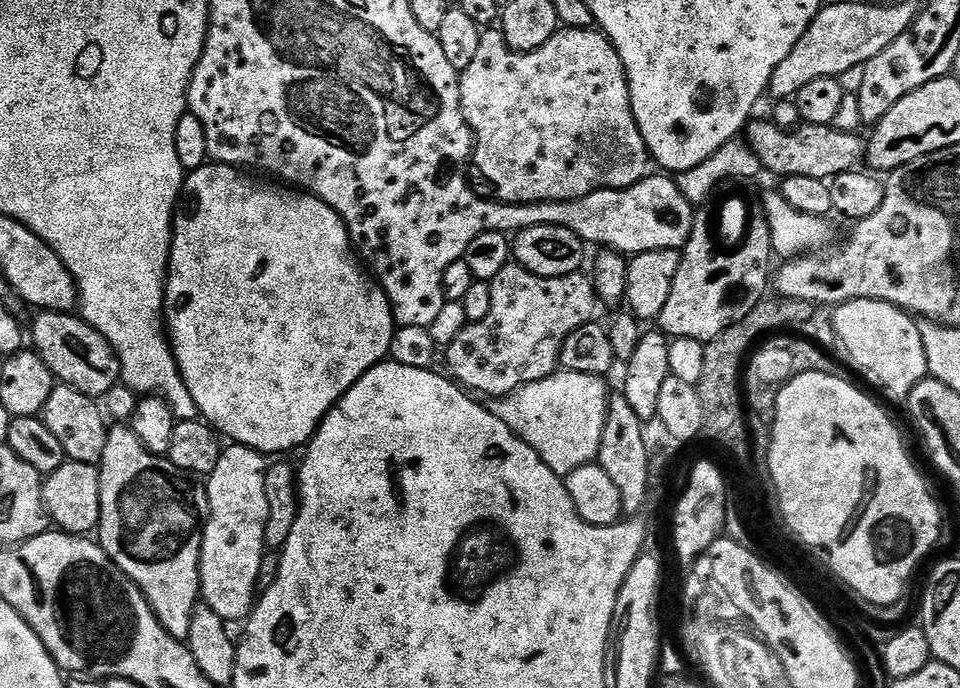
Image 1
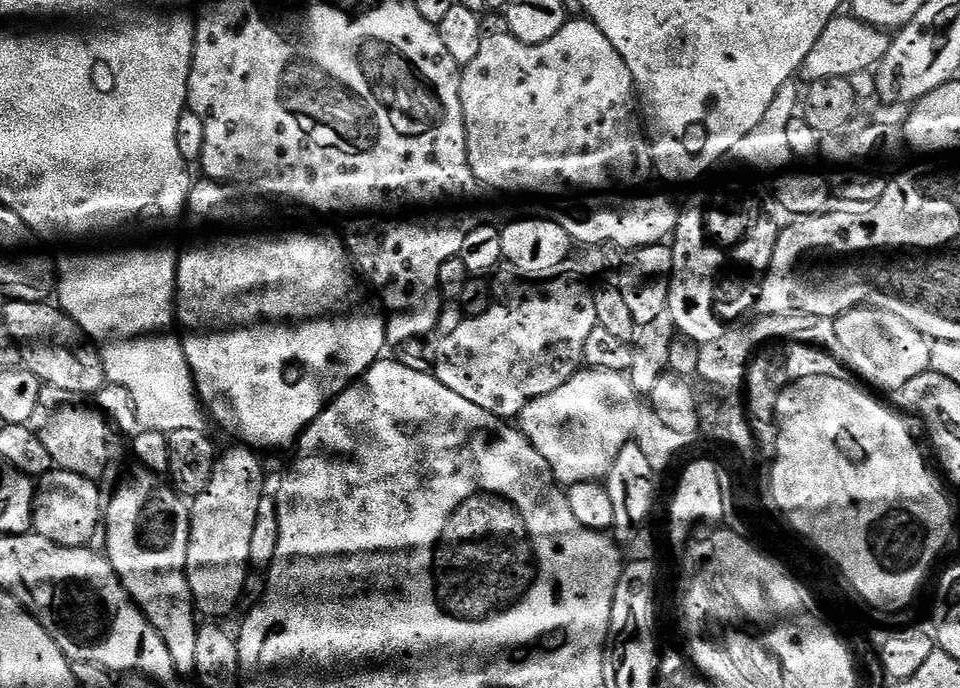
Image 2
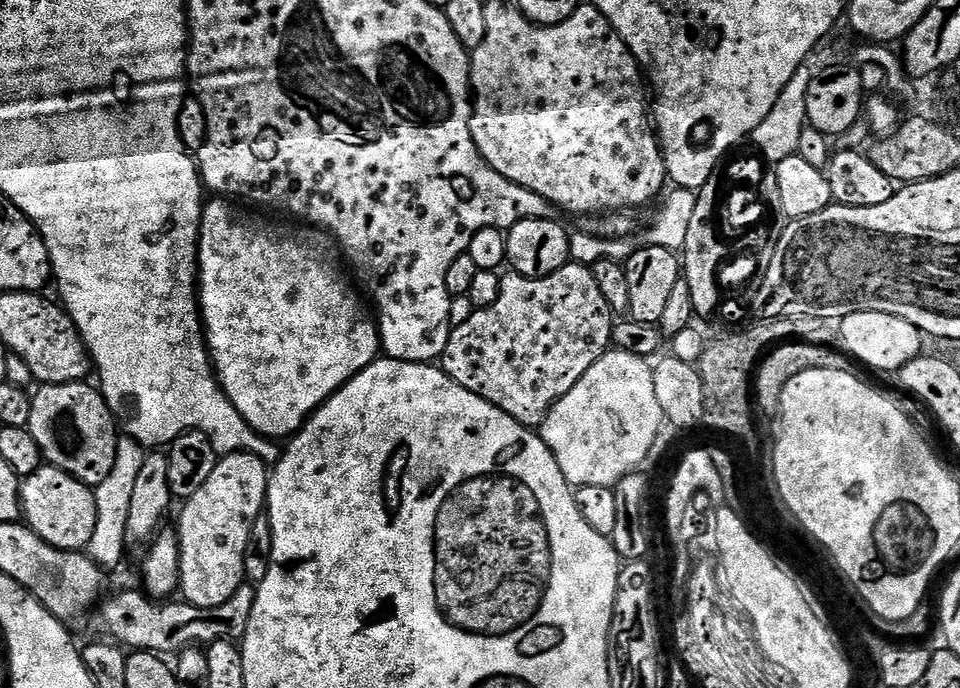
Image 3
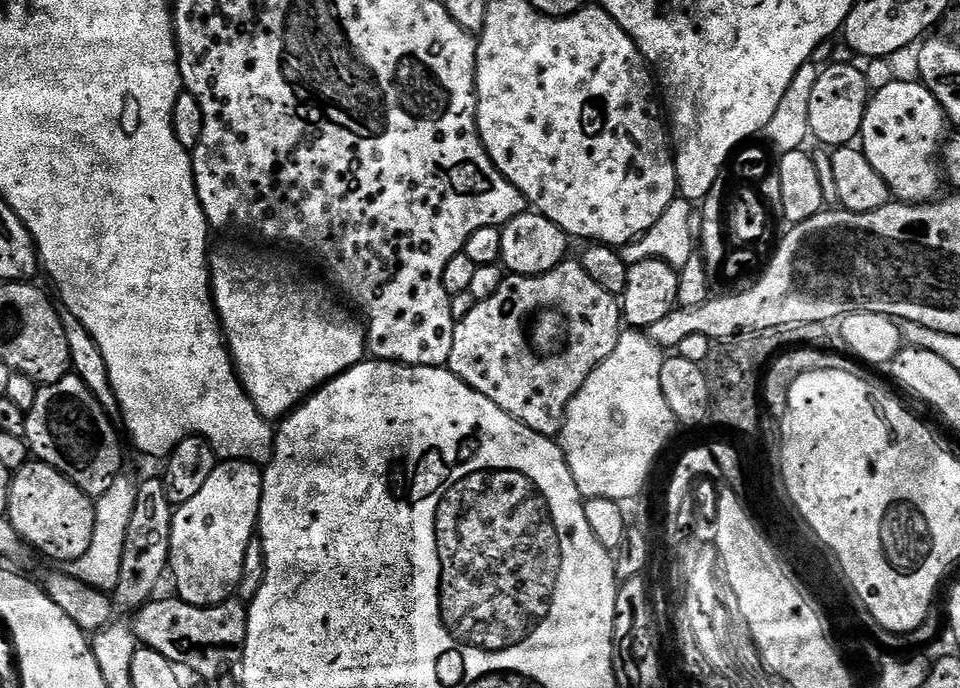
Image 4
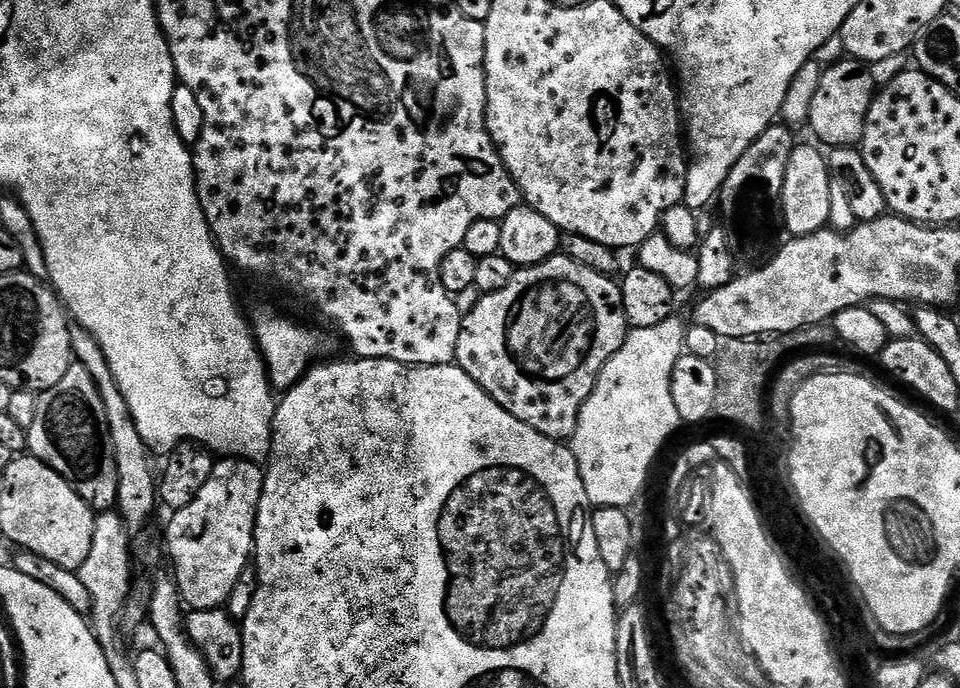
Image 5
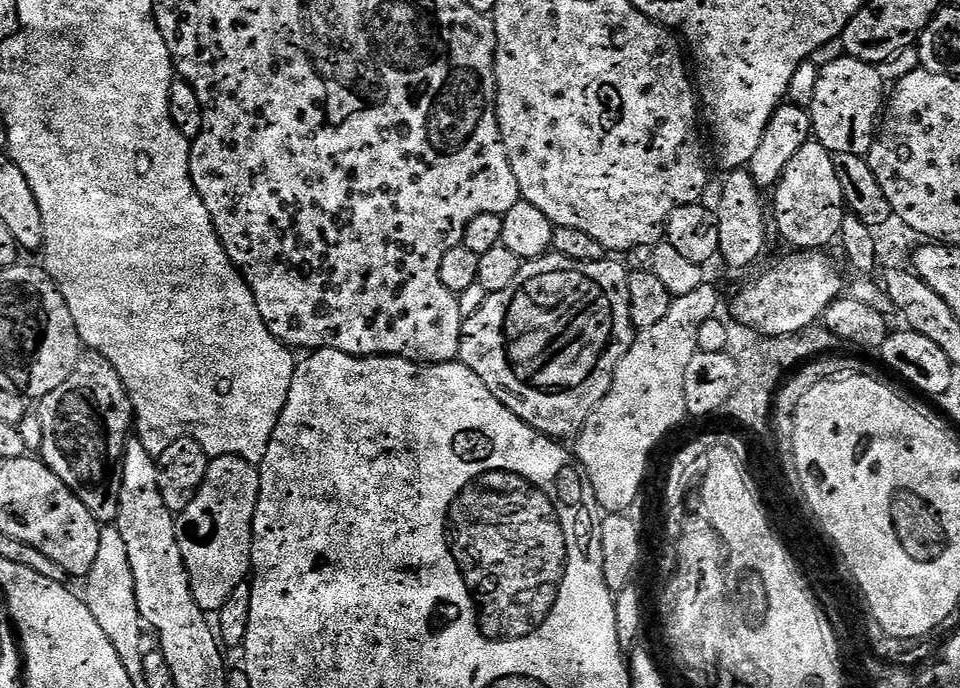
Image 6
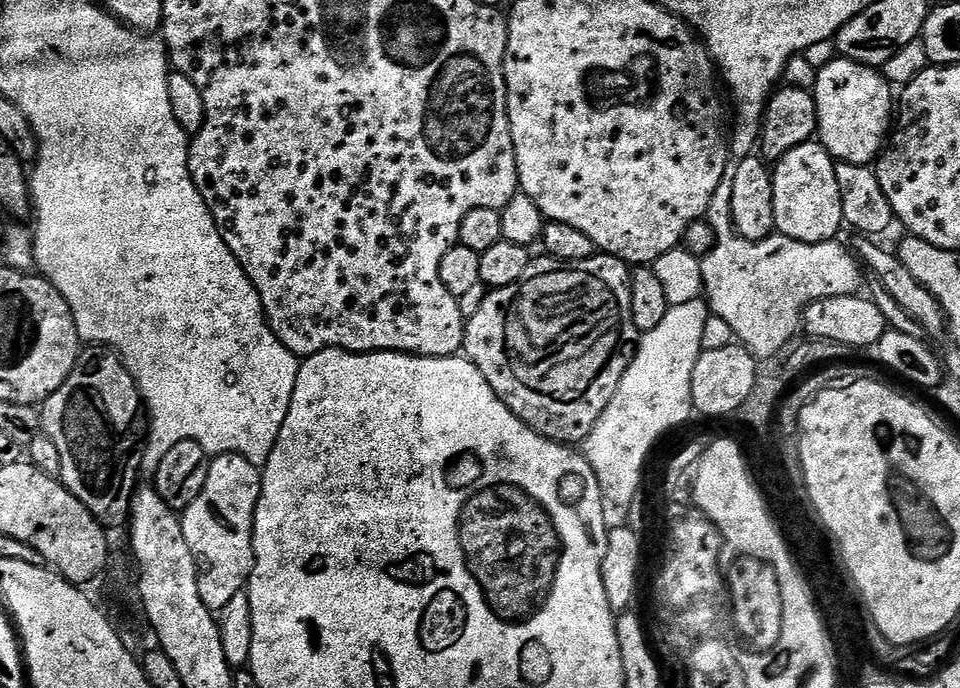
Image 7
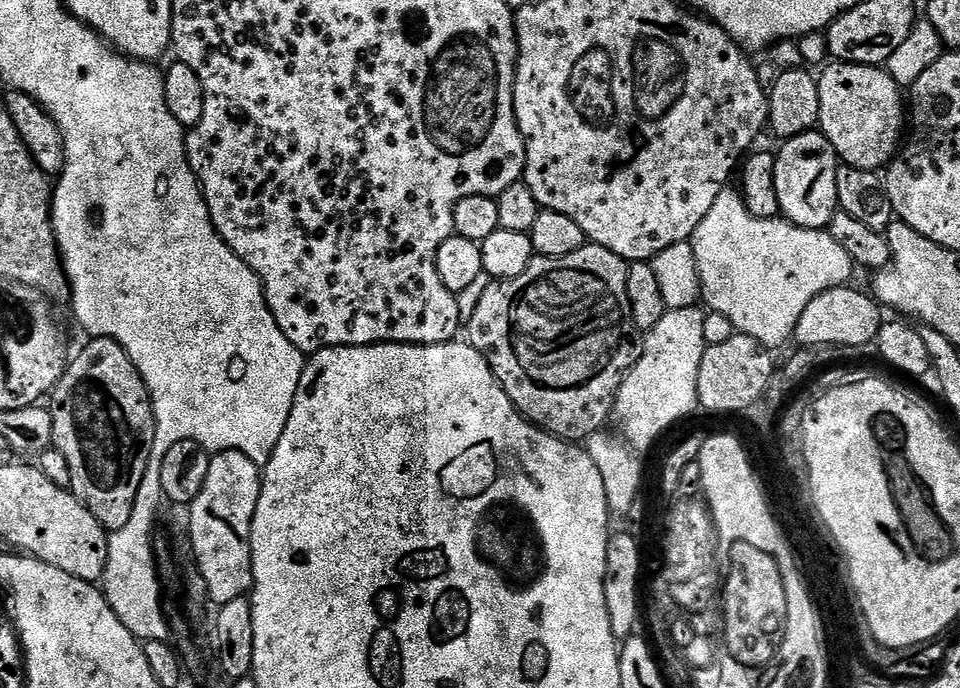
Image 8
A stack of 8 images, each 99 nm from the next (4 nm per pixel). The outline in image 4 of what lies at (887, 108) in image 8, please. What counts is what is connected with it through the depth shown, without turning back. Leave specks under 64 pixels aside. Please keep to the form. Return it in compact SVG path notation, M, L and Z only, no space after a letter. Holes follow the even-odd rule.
M829 63L820 73L814 91L810 93L811 135L821 140L821 145L835 150L848 146L860 135L862 118L870 99L868 78L863 67L856 64Z

